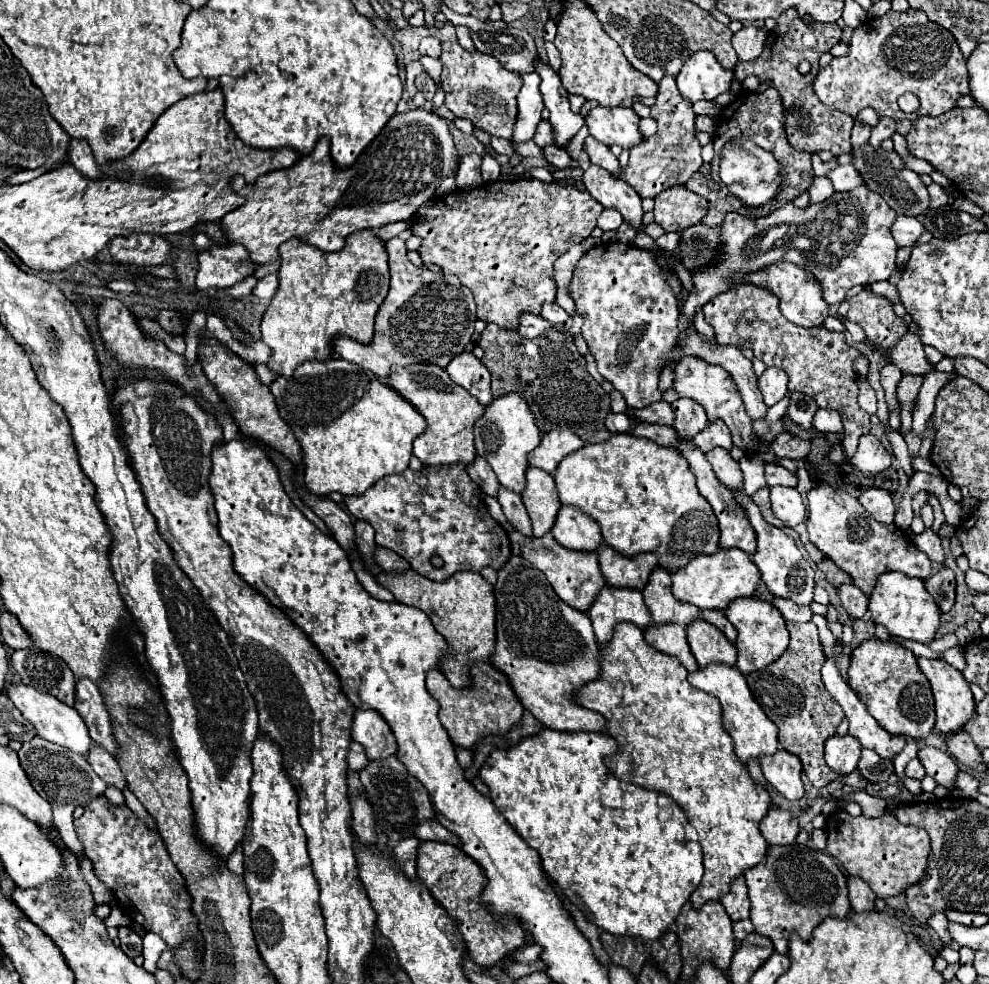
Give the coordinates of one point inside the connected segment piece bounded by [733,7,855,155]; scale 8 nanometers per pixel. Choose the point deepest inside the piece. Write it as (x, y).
(811, 126)

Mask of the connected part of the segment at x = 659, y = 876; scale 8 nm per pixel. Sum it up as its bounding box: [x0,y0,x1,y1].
[479,729,703,941]

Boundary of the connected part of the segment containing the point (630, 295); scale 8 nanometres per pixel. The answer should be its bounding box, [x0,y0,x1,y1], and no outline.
[571,243,679,409]

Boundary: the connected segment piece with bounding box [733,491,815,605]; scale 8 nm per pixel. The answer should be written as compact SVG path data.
M733 491L733 497L735 497L735 503L747 513L749 523L757 533L757 553L753 555L753 563L761 571L761 579L767 585L767 589L777 597L787 597L799 605L809 605L813 601L813 587L815 587L813 575L815 575L815 571L803 559L801 551L795 545L795 539L789 537L787 533L783 533L781 529L773 527L771 523L767 523L761 517L761 511L755 505L755 501L745 491L741 491L741 493Z

